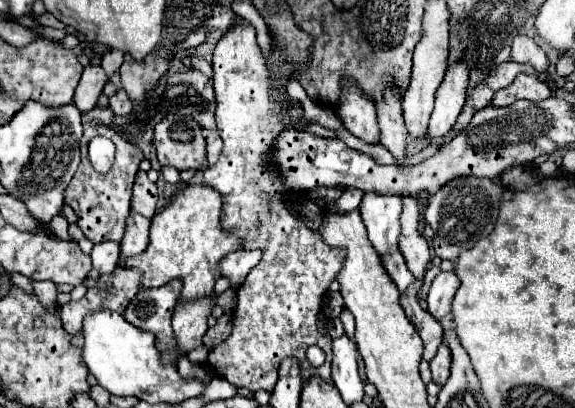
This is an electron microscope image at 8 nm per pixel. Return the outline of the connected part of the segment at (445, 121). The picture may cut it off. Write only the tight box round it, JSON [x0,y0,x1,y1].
[429,62,469,144]

